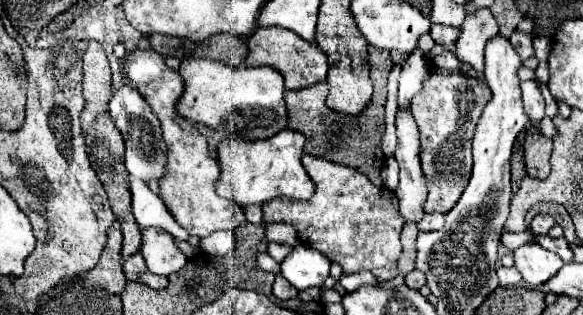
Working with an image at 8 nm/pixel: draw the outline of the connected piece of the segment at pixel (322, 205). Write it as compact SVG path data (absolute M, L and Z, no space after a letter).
M302 156L308 176L316 182L316 192L310 200L276 198L262 204L264 222L286 222L298 230L302 244L316 248L330 262L338 262L346 274L368 270L378 282L396 278L398 256L402 252L400 232L404 218L398 212L398 198L388 188L374 186L364 174L354 168L340 166L316 156Z

